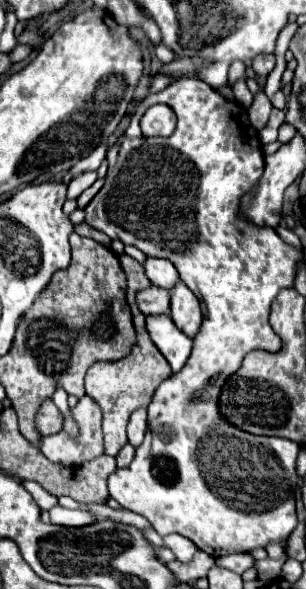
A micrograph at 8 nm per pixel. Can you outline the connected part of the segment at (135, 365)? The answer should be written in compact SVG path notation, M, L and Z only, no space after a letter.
M128 254L119 256L119 262L120 266L124 268L126 280L128 280L126 282L126 300L128 300L128 306L130 306L130 312L134 318L136 344L124 360L96 362L86 374L86 394L90 398L94 398L104 412L102 430L104 430L104 448L106 448L108 456L116 456L120 452L120 448L128 442L126 440L126 424L130 420L130 414L140 406L148 406L154 390L172 374L172 370L168 368L168 362L164 360L164 356L160 356L160 350L152 344L152 340L148 340L148 332L144 332L144 314L138 310L136 300L134 300L134 296L140 288L150 286L150 280L146 278L142 264L136 262L134 258L130 258Z

